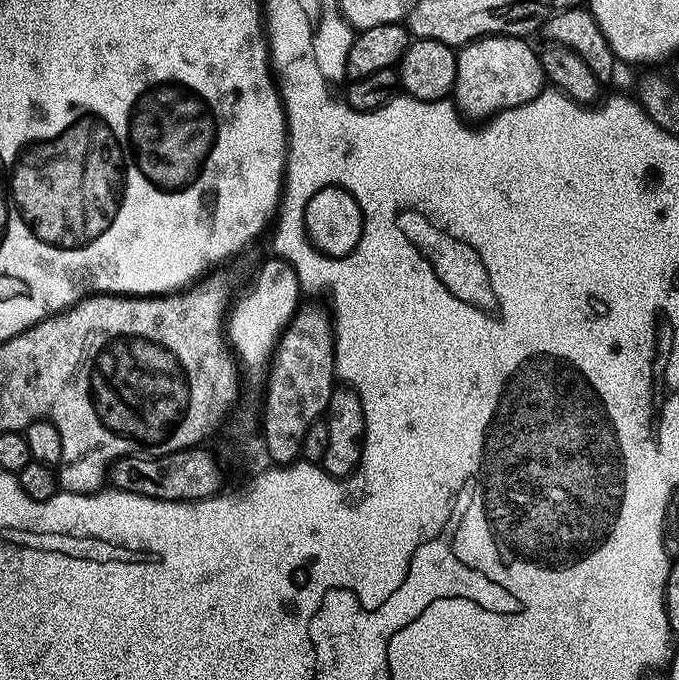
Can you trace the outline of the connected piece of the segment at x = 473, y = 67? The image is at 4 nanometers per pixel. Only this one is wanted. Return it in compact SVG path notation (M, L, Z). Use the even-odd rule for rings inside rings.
M481 36L457 51L456 81L451 95L461 117L483 122L498 112L530 102L545 91L546 77L540 57L537 49L532 49L528 43L527 39L518 36Z

